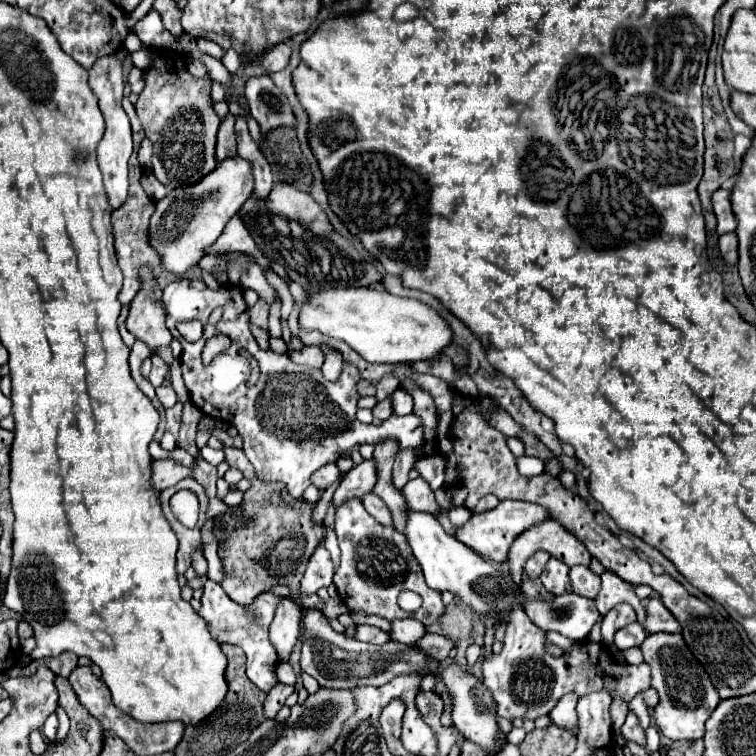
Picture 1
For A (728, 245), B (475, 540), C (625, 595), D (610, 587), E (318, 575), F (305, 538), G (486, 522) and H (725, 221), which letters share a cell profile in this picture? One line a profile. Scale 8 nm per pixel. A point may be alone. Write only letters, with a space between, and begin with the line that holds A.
A
B G
C D
E
F
H

